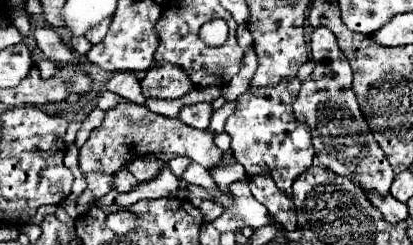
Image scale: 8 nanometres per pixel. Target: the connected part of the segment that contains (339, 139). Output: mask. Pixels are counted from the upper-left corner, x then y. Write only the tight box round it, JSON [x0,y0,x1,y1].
[293,27,393,193]

